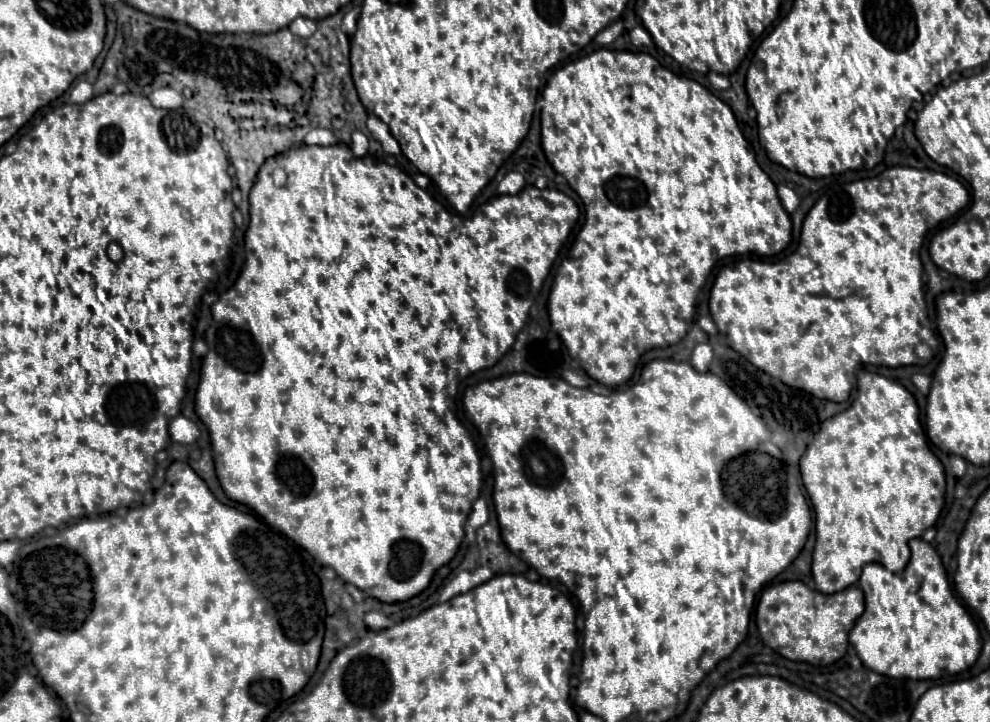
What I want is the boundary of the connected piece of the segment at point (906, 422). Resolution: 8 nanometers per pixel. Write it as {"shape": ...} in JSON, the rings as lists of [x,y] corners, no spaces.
{"shape":[[[859,372],[859,380],[857,380],[857,398],[851,404],[849,410],[825,420],[817,432],[817,438],[809,444],[807,452],[801,456],[801,478],[805,484],[805,490],[811,498],[811,504],[815,508],[815,532],[817,532],[817,544],[815,544],[815,552],[813,552],[813,580],[817,584],[817,590],[823,594],[835,594],[837,590],[845,590],[853,584],[859,582],[861,570],[867,564],[883,564],[887,570],[899,574],[905,570],[909,558],[911,558],[911,550],[909,550],[909,542],[913,538],[921,538],[923,532],[927,528],[933,528],[941,516],[941,510],[945,506],[945,470],[943,464],[937,460],[937,456],[931,452],[923,426],[919,422],[919,410],[917,410],[917,402],[911,396],[911,392],[907,388],[903,388],[901,384],[887,380],[885,376],[873,374],[873,372]]]}

